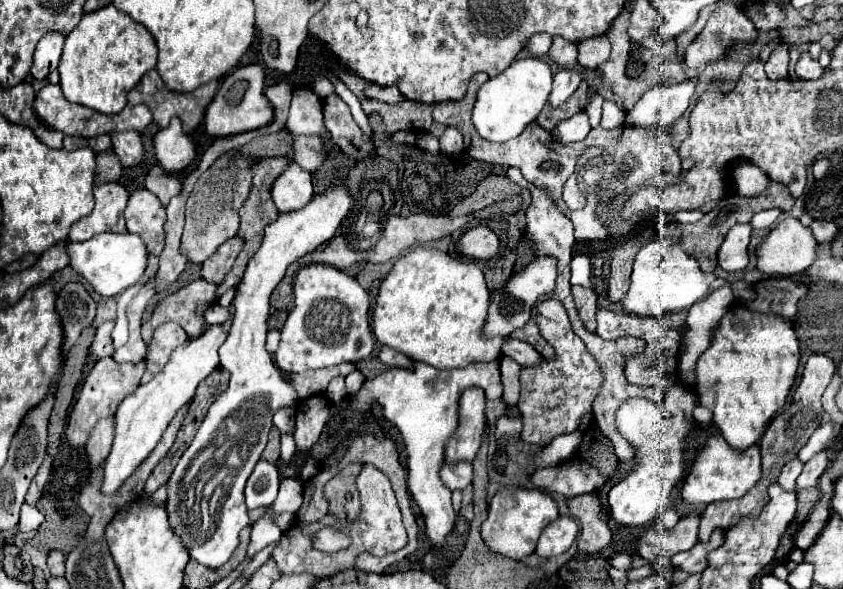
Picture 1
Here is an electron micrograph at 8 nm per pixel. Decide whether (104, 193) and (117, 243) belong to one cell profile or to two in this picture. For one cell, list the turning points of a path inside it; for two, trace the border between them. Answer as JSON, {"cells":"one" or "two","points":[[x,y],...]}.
{"cells":"two","points":[[70,242],[85,242],[85,240],[90,240],[91,238],[93,238],[93,236],[98,236],[103,232],[123,233],[126,231]]}

